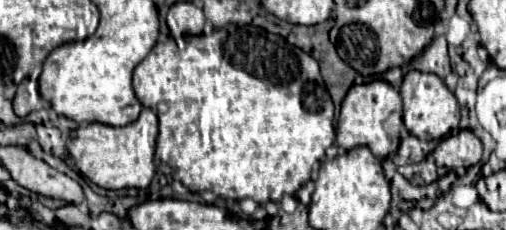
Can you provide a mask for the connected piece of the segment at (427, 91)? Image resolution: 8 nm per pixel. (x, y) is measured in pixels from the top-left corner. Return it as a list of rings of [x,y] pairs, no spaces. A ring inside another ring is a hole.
[[[409,71],[403,79],[399,93],[403,99],[403,123],[411,135],[415,135],[417,139],[431,141],[431,139],[443,139],[455,133],[459,125],[459,103],[437,75]]]

